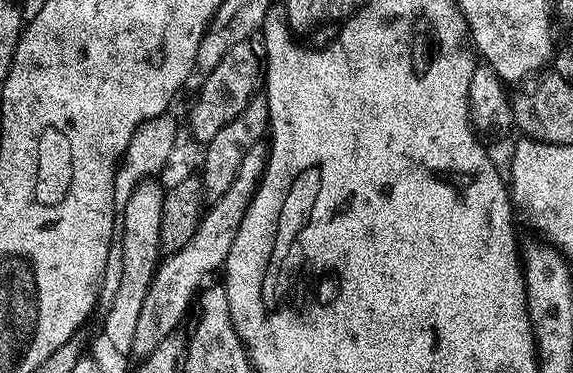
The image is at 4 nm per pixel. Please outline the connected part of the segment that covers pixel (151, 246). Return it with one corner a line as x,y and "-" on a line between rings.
147,178
134,189
128,203
121,210
121,251
122,254
122,276
121,285
118,286
113,303
106,307
103,319
103,335
107,343
119,355
130,356
133,352
133,329
137,329
137,316
141,314
141,305
145,301
145,293
153,281
155,271
161,262
161,254
164,250
161,241
161,205
165,194
164,184
157,183
152,178

